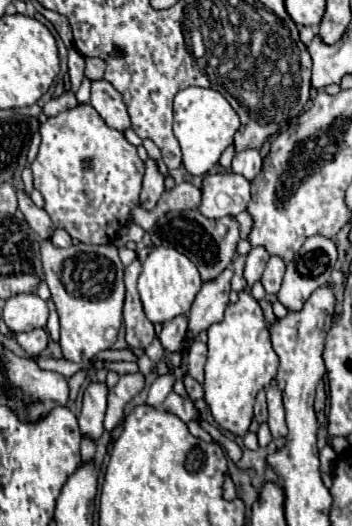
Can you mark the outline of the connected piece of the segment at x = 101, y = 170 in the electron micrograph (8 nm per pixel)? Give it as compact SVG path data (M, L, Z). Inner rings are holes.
M77 105L65 109L55 117L49 117L41 125L41 145L37 159L31 163L35 189L45 197L45 211L53 221L55 229L65 229L73 239L81 243L107 245L117 239L117 233L123 225L129 223L131 209L139 207L139 191L143 179L143 161L137 155L137 149L125 139L125 135L101 119L101 115L91 105Z

